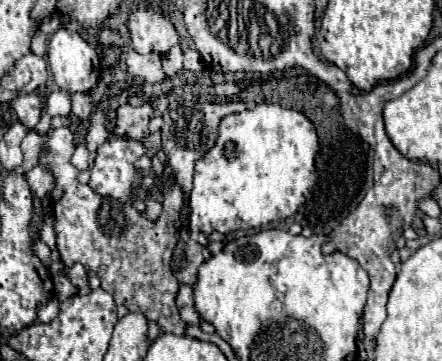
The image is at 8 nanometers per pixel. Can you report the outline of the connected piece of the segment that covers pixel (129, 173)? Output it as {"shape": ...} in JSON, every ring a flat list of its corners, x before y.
{"shape":[[138,140,104,142,90,170,92,190,100,196,132,202,132,186,138,176,134,162,140,156,144,156,144,146]]}

